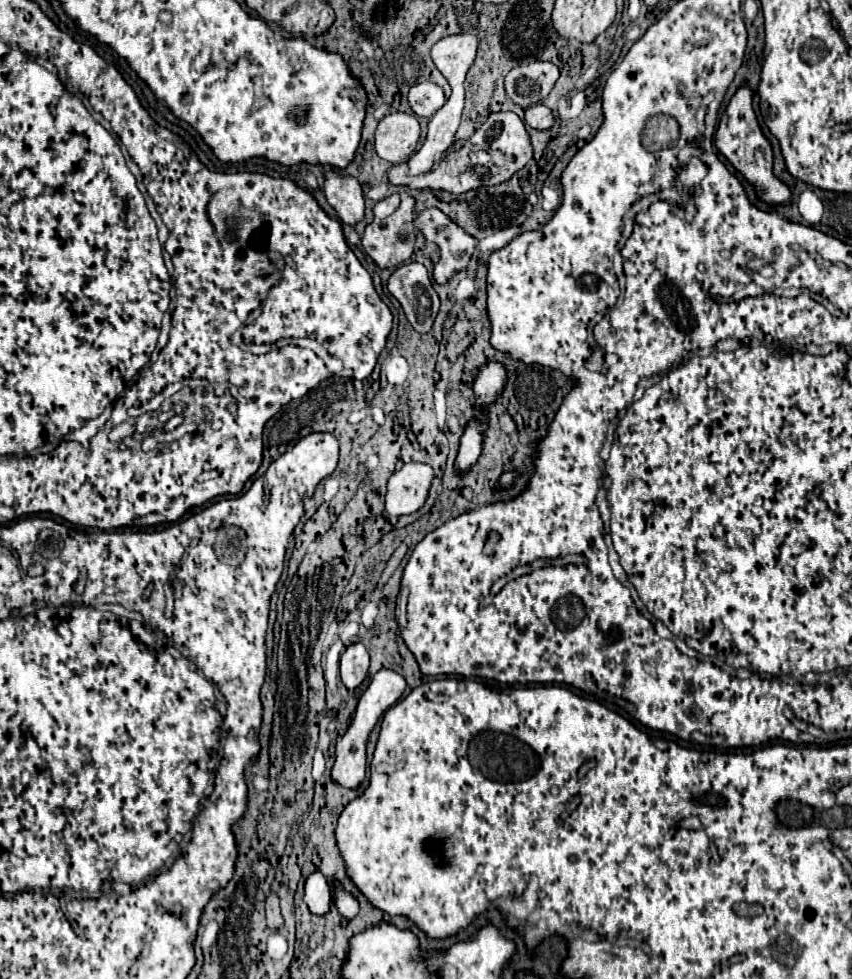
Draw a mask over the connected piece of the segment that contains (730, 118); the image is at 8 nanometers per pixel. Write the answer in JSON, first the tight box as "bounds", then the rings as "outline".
{"bounds":[715,84,791,206],"outline":[[[743,84],[735,92],[727,110],[723,112],[723,116],[719,120],[719,128],[715,132],[715,146],[733,164],[733,168],[737,172],[741,172],[749,184],[755,186],[757,196],[765,204],[783,206],[791,200],[791,190],[773,176],[773,150],[771,150],[769,140],[763,136],[763,132],[759,128],[759,122],[753,112],[753,104],[751,104],[751,88],[747,84]]]}

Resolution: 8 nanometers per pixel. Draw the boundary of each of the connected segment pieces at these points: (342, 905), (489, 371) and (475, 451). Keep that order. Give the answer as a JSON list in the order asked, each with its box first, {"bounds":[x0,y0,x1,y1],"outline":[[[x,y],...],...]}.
[{"bounds":[333,880,359,920],"outline":[[[337,880],[333,882],[333,904],[335,904],[335,908],[339,910],[339,914],[341,914],[343,918],[347,918],[347,920],[355,918],[357,912],[359,912],[359,902],[357,902],[357,898],[355,898],[351,892],[347,892]]]},{"bounds":[475,362,505,406],"outline":[[[489,362],[475,380],[475,396],[479,406],[487,406],[501,394],[501,384],[505,384],[505,366],[499,362]]]},{"bounds":[455,420,483,472],"outline":[[[471,420],[469,426],[465,428],[463,436],[461,436],[461,446],[459,446],[459,454],[457,454],[457,462],[455,468],[459,472],[467,472],[479,458],[481,448],[483,448],[483,424],[479,420]]]}]

